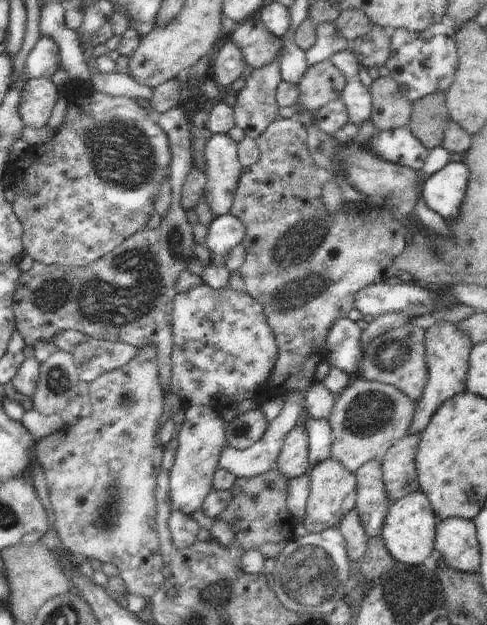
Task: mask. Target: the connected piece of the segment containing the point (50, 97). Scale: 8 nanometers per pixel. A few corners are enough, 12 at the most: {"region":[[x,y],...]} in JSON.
{"region":[[51,79],[26,82],[19,112],[27,128],[51,118],[61,89]]}

